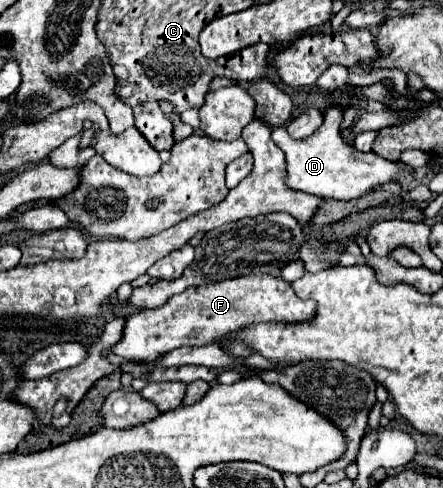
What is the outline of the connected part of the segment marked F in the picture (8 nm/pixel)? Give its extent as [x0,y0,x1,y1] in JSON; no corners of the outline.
[111,274,317,362]

